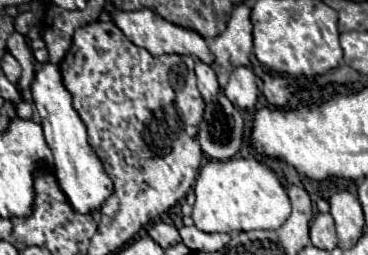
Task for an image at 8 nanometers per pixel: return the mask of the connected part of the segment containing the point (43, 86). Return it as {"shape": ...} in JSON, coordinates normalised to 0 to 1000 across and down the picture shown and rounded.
{"shape":[[[128,243],[111,259],[111,275],[95,282],[95,314],[84,329],[90,361],[90,400],[106,431],[106,471],[117,486],[122,549],[133,580],[144,588],[149,620],[149,667],[155,667],[155,706],[177,769],[188,776],[193,808],[215,839],[242,839],[242,831],[269,831],[285,784],[307,761],[307,714],[285,682],[274,627],[253,604],[236,525],[231,525],[231,486],[220,478],[215,447],[198,431],[188,361],[177,337],[166,337],[166,290],[149,251]]]}

